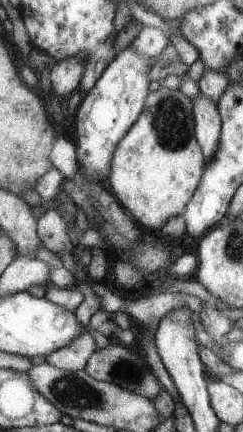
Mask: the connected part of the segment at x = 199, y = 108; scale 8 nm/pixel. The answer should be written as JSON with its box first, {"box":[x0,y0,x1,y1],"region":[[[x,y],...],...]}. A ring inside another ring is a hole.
{"box":[195,94,221,160],"region":[[[201,94],[195,98],[195,134],[199,146],[205,154],[206,160],[213,158],[219,144],[221,134],[221,117],[217,110],[216,103]]]}

